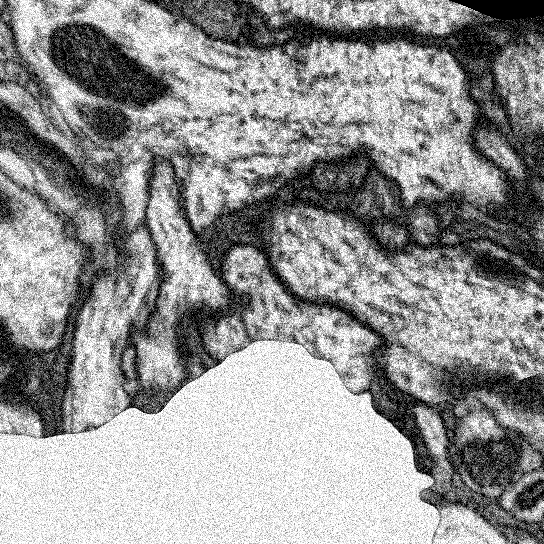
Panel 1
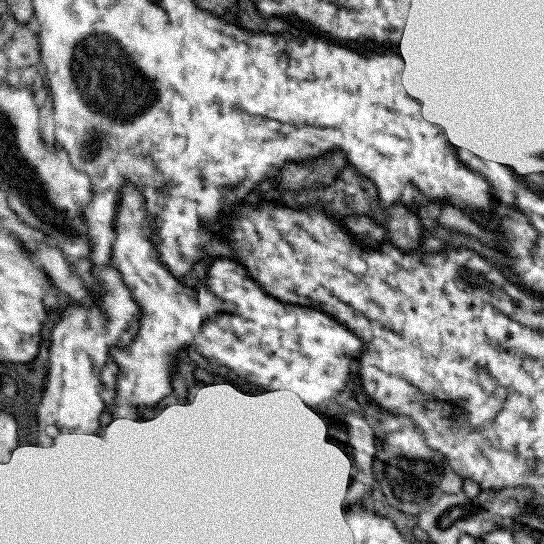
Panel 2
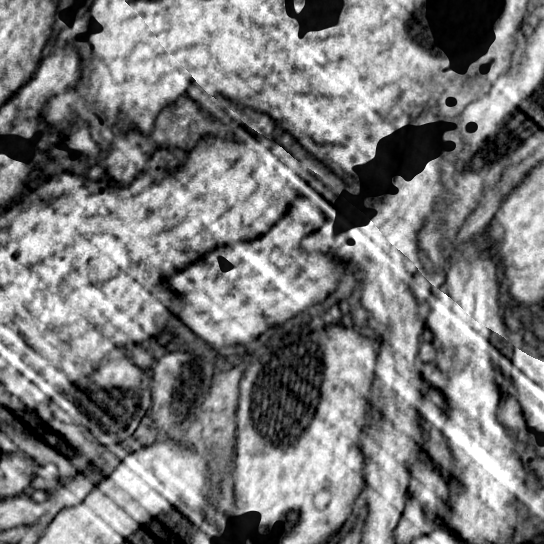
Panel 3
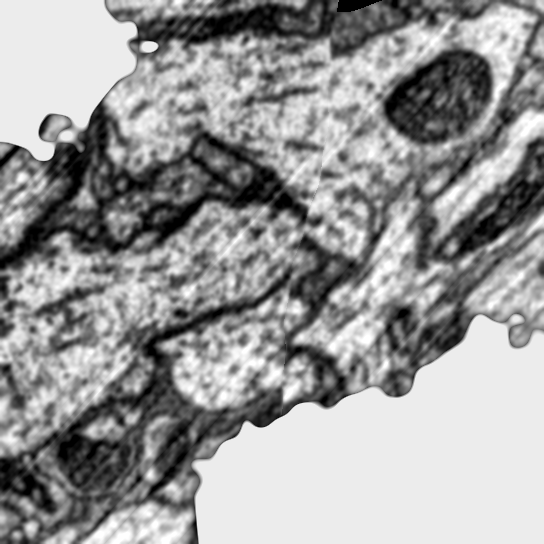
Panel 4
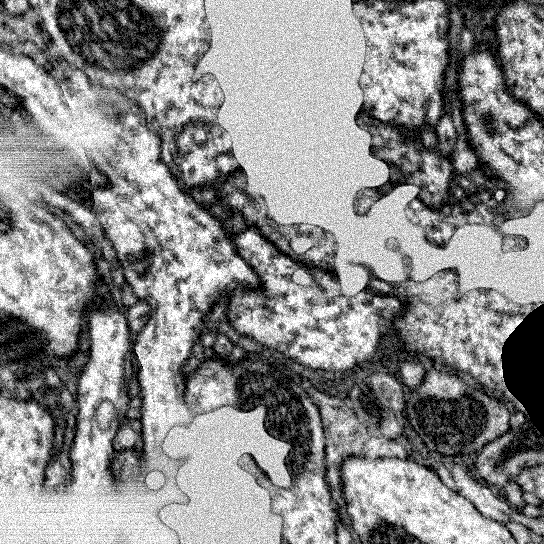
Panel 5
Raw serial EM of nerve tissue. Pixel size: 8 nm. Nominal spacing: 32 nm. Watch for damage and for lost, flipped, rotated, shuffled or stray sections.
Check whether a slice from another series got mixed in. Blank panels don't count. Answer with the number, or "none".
none

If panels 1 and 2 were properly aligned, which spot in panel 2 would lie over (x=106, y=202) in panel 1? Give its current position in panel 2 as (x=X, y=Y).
(x=66, y=232)

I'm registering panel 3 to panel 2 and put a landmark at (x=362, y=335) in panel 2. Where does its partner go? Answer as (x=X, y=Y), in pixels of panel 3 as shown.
(x=173, y=269)

